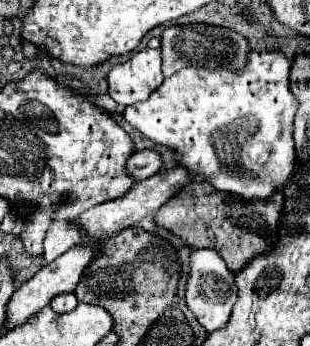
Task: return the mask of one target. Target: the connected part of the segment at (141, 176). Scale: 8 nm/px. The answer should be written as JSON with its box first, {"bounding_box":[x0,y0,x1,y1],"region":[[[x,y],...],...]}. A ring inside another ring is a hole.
{"bounding_box":[126,149,162,181],"region":[[[152,149],[134,151],[126,161],[126,171],[134,181],[144,181],[156,175],[160,167],[162,167],[162,157]]]}

